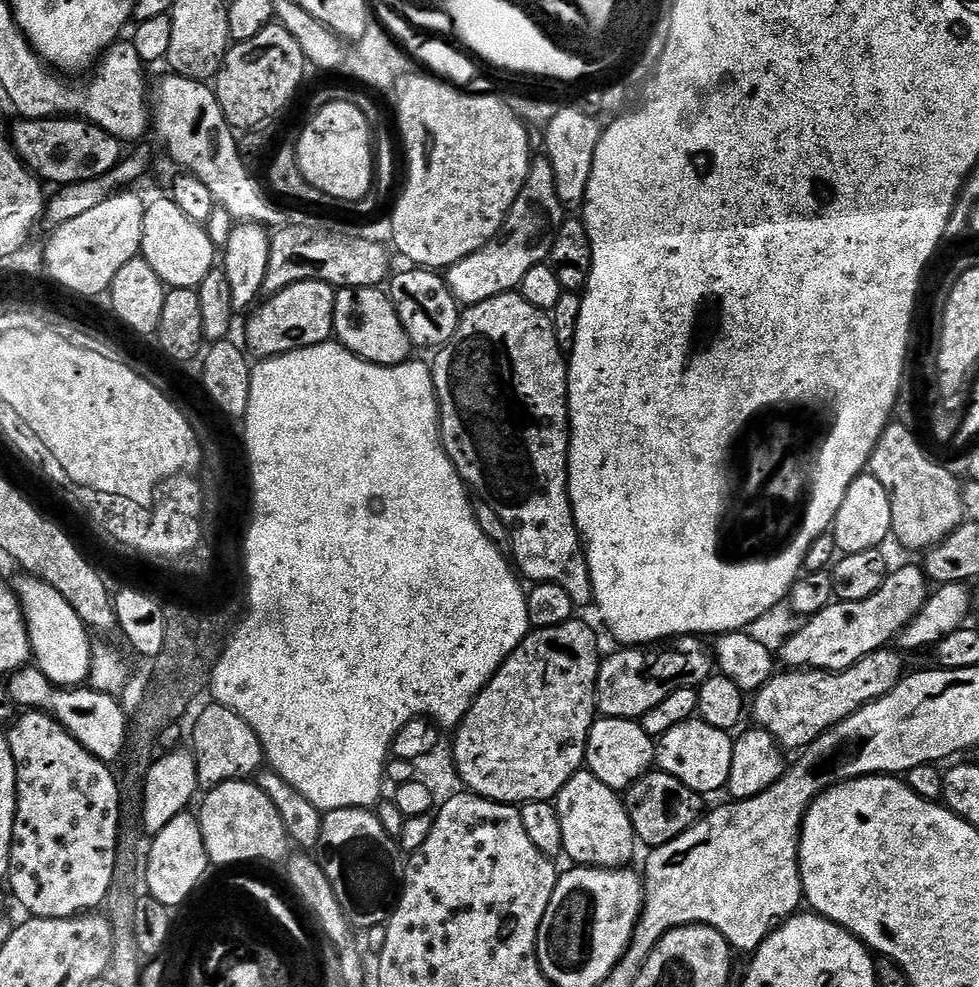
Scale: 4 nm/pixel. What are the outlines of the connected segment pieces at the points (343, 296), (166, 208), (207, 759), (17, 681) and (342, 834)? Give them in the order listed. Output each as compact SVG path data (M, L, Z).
M383 287L339 289L334 306L334 336L354 355L372 364L405 364L414 352L402 322L398 322L398 310L394 310L392 298Z
M170 198L156 200L153 204L151 201L145 207L140 250L142 258L146 262L150 262L150 266L154 266L154 274L158 274L160 281L168 288L197 289L202 278L206 278L206 274L210 274L210 270L217 267L218 264L218 250L210 242L207 227L190 222L190 218L186 218L186 214L182 214L182 210L178 210L178 206Z
M212 702L196 716L196 725L192 728L190 751L196 760L196 778L205 789L217 788L231 780L252 778L261 771L265 763L264 748L258 734L234 710Z
M25 666L19 672L11 673L11 680L7 690L17 709L39 710L53 716L91 756L97 756L99 760L113 762L125 755L130 740L130 716L120 709L120 700L113 695L98 692L91 686L61 688L51 684L46 674L35 666Z
M347 808L325 812L323 817L318 859L349 925L356 930L387 925L394 907L392 859L398 856L397 841L382 830L382 822L372 810Z

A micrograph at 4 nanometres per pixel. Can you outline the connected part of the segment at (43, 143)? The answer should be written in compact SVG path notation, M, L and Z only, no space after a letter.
M52 117L50 119L36 119L36 120L26 120L19 119L16 123L18 123L15 127L12 126L10 130L10 139L13 143L13 148L16 149L16 155L20 158L21 161L25 165L29 167L29 171L36 177L38 177L41 181L45 183L52 182L56 185L54 186L63 186L66 184L76 184L78 181L88 181L90 178L101 177L102 174L108 173L110 170L114 168L124 156L124 146L123 143L119 140L114 139L114 137L110 134L106 134L104 130L98 127L96 124L91 124L87 120L83 120L80 118L69 118L69 117Z

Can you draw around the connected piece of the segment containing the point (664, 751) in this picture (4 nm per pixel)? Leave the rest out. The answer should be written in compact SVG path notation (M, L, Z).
M693 718L682 722L678 726L674 726L674 730L670 730L664 736L659 737L656 746L656 764L658 765L659 771L678 778L678 782L690 786L690 790L701 794L716 792L719 788L721 791L727 789L728 779L730 778L730 762L734 758L732 741L733 737L729 733L710 726L705 720Z

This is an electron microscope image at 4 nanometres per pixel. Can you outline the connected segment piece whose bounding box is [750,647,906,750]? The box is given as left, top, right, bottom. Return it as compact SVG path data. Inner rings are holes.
M891 647L881 648L880 651L862 658L854 666L841 672L825 672L823 670L780 670L760 687L755 693L756 705L751 705L750 712L756 715L755 723L765 728L781 749L796 748L803 750L814 743L824 732L828 732L835 724L841 724L846 718L863 708L879 696L884 696L905 675L904 660L899 651L892 652Z

